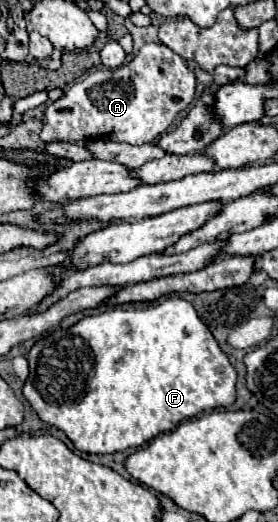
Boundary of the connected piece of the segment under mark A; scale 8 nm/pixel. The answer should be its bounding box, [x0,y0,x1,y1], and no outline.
[41,43,197,145]

